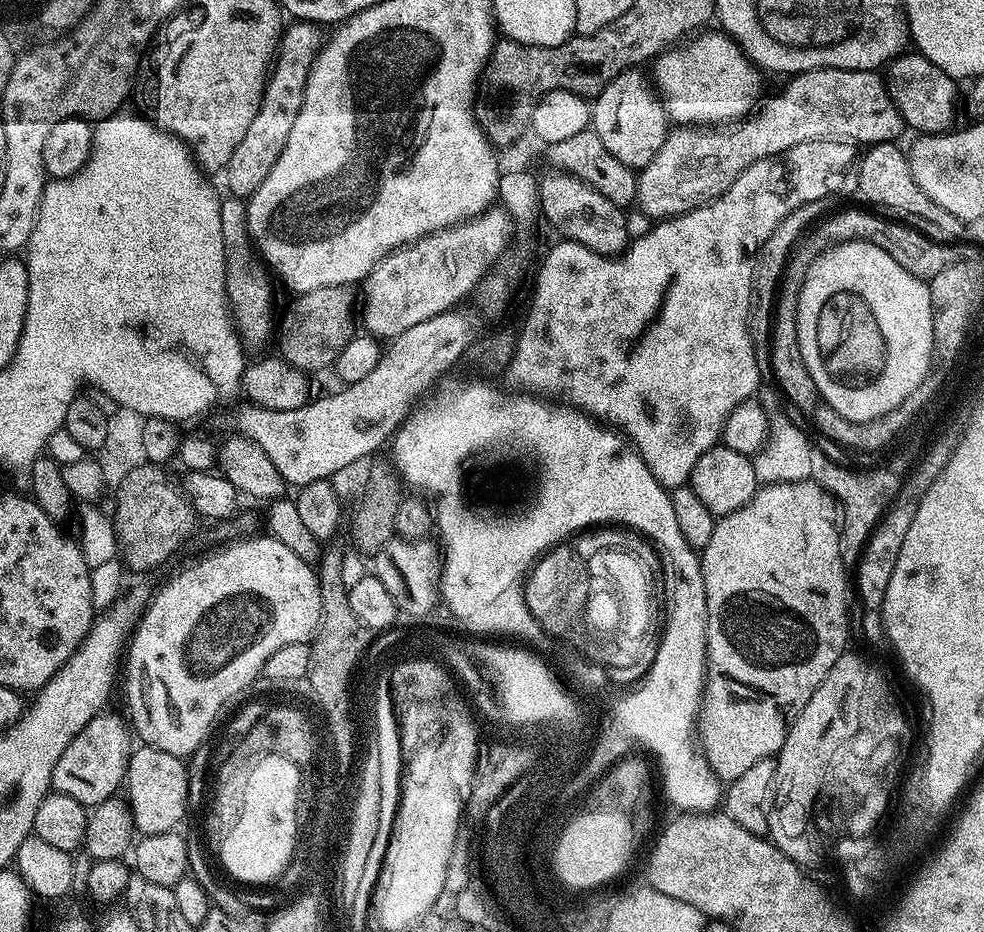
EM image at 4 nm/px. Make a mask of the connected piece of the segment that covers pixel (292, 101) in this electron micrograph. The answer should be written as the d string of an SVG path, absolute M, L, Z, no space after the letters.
M292 22L289 28L287 25L281 31L280 43L276 45L274 63L268 73L258 114L254 114L254 122L250 122L242 142L238 142L226 169L227 191L231 195L241 198L253 196L258 186L266 182L266 174L274 170L274 162L278 162L278 154L282 154L286 146L286 138L290 138L294 118L298 118L298 110L302 110L308 75L326 43L325 34L320 32L323 32L321 25L311 22Z

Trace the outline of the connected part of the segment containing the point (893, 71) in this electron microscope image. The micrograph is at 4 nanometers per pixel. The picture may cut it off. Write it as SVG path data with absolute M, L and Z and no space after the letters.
M901 54L891 61L886 68L888 93L894 106L900 112L905 125L913 128L916 134L935 134L946 132L953 127L952 119L956 116L957 81L951 80L934 62L919 54Z

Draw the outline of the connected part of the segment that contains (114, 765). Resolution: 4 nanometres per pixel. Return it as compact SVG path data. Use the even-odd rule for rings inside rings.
M111 710L101 712L90 722L86 722L86 726L82 726L70 746L62 750L58 766L54 766L52 788L85 806L95 806L104 800L113 799L119 793L116 792L119 788L121 791L128 774L128 758L134 748L131 739L133 737L125 719L123 722Z

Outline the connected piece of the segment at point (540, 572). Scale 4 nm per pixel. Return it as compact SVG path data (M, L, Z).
M565 543L560 544L564 552L551 551L532 565L527 573L524 584L524 599L522 604L529 608L529 612L541 624L542 630L548 632L552 638L566 637L568 624L572 624L572 616L576 616L576 608L580 608L580 600L584 600L584 560L576 556L576 552L568 552Z

